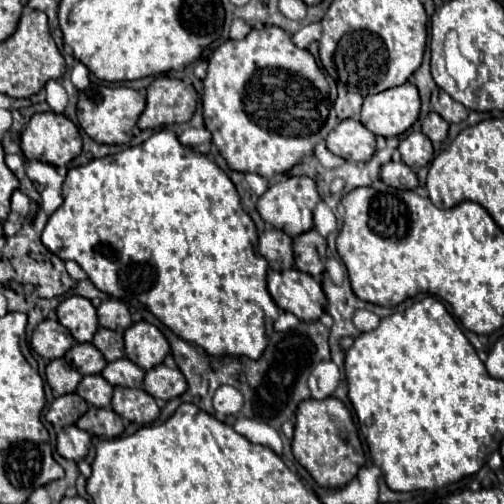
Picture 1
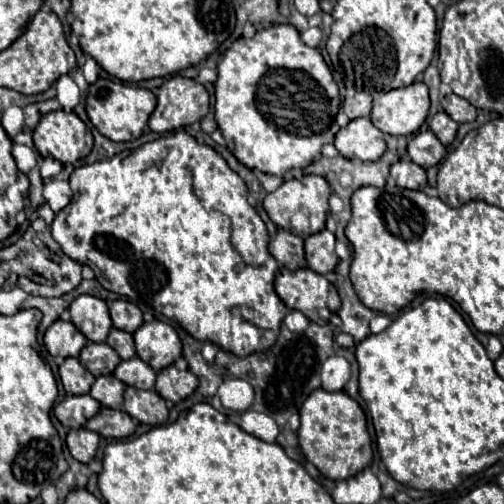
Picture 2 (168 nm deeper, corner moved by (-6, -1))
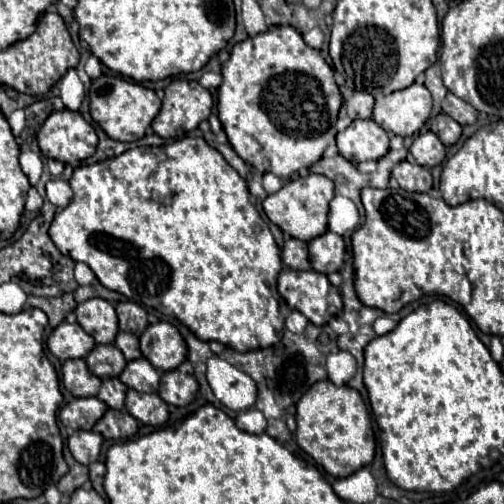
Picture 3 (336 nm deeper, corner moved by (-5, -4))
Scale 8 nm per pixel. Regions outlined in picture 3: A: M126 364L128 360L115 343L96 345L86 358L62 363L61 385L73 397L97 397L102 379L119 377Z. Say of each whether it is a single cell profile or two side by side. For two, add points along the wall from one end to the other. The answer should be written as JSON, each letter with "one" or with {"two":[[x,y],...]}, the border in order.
{"A":{"two":[[84,358],[86,366],[102,378]]}}

